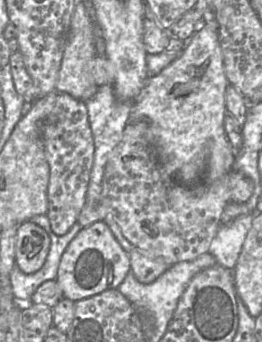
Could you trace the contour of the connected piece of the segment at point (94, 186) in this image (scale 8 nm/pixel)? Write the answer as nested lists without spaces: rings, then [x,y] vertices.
[[[111,85],[99,86],[96,94],[85,102],[88,111],[89,123],[94,140],[94,161],[90,173],[86,202],[97,202],[102,192],[102,182],[105,166],[109,155],[120,142],[123,131],[129,123],[129,117],[133,106],[131,102],[118,101],[113,93]]]

